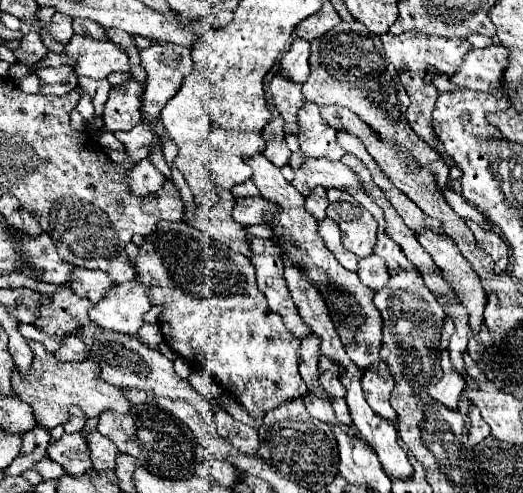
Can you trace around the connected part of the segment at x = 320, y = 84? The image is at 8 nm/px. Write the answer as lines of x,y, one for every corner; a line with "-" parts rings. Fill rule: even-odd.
338,23
326,35
312,41
310,51
310,77
302,89
304,97
316,105
338,105
354,111
364,119
384,141
394,141
410,151
412,161
428,167
436,175
436,185
442,189
448,183
448,165
440,153
436,153
406,121
408,93
402,87
398,71
390,65
382,41
372,35
362,23

